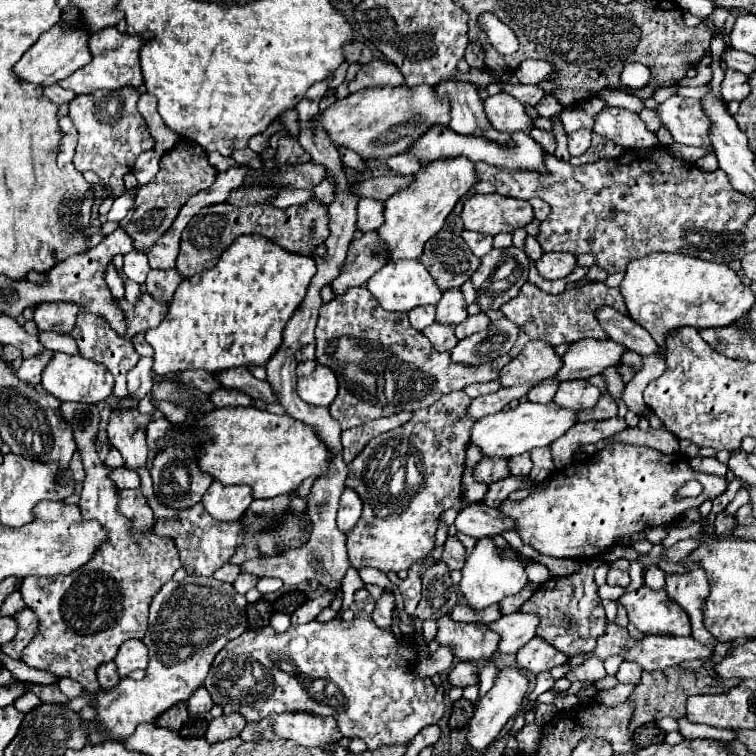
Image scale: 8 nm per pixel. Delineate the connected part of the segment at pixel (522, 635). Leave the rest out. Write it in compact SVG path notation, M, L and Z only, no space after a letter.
M512 613L504 615L498 621L490 623L488 629L500 635L498 651L500 653L518 653L534 635L538 627L538 617L528 613Z

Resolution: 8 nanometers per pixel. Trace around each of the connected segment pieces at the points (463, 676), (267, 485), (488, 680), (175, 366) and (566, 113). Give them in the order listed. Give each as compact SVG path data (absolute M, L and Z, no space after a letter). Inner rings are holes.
M458 663L448 673L448 683L452 687L468 687L478 683L478 669L474 663Z
M222 407L204 417L206 441L202 441L202 453L198 457L200 469L208 471L222 485L250 485L256 499L268 499L284 493L292 493L306 477L322 477L330 463L330 449L322 445L322 439L306 423L290 415L274 415L256 407Z
M494 661L488 664L479 673L479 698L482 698L493 686L495 678L499 672Z
M238 237L238 241L234 241L226 253L222 253L216 267L182 279L166 319L162 319L156 329L146 331L146 341L154 349L154 371L164 377L184 369L204 369L208 373L218 373L230 367L266 365L266 361L278 351L284 327L294 315L294 309L302 303L314 273L316 261L308 255L302 257L296 253L286 253L286 249L274 245L266 237Z
M566 107L560 113L560 119L564 123L566 133L572 133L572 131L576 131L580 127L592 127L594 125L594 119L590 115L586 115L586 111L582 111L580 107Z

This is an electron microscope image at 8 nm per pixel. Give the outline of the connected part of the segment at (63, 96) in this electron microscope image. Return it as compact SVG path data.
M54 83L54 85L46 87L46 97L48 97L54 105L62 105L62 103L72 101L76 95L74 95L72 91L68 91L68 89L62 89L58 83Z

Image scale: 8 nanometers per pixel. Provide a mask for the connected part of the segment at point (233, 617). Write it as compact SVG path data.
M188 575L182 581L168 581L162 585L162 589L154 595L154 601L150 603L150 629L146 631L146 637L142 639L148 647L150 661L148 661L148 675L142 681L134 681L130 677L122 679L118 687L112 689L98 689L92 697L90 707L96 711L96 719L86 721L82 719L82 729L92 733L104 733L112 741L124 741L128 739L134 729L142 723L152 723L160 713L170 709L172 705L186 701L206 679L208 669L216 653L232 639L242 635L246 631L246 597L236 593L236 589L230 583L216 581L214 577L194 577Z

